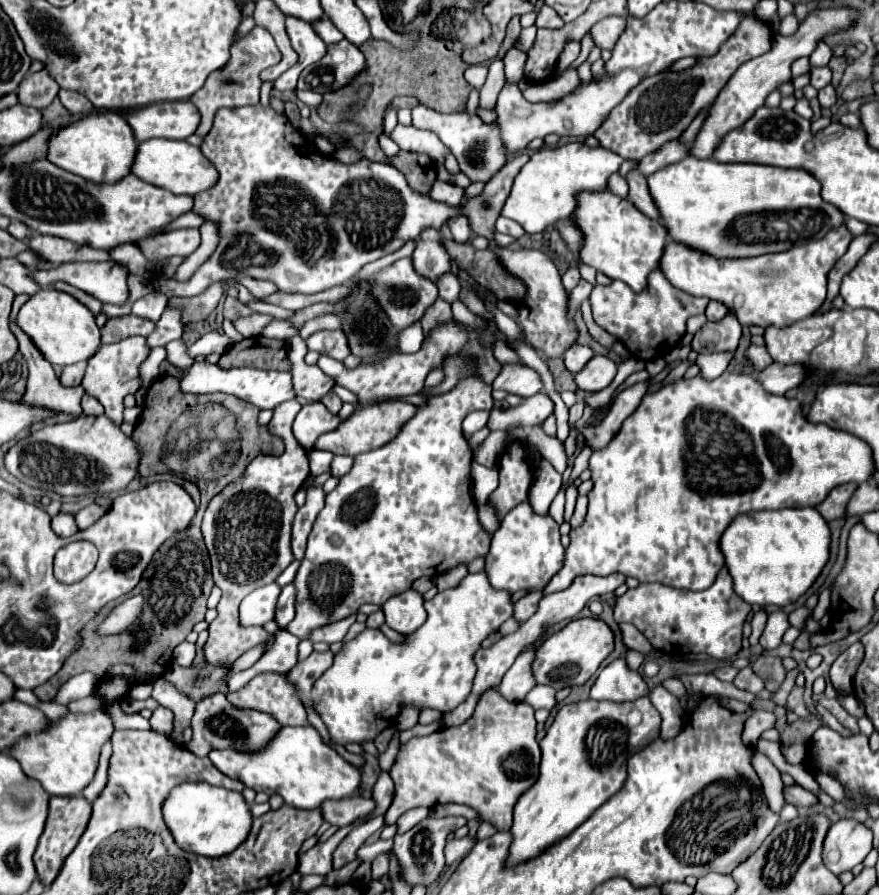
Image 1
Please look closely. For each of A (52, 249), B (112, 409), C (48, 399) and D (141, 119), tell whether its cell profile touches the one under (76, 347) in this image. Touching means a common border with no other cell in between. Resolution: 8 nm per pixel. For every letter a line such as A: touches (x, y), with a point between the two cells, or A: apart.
A: apart
B: touches (94, 353)
C: touches (29, 336)
D: apart

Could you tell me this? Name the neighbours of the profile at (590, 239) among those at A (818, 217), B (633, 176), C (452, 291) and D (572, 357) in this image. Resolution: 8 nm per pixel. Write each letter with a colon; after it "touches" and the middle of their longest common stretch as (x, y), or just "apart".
A: touches (665, 228)
B: touches (640, 211)
C: apart
D: apart

